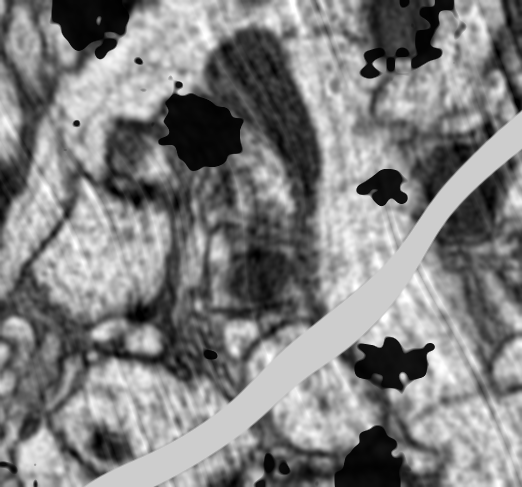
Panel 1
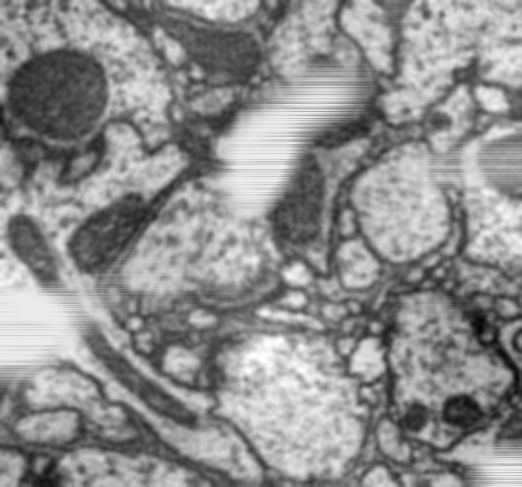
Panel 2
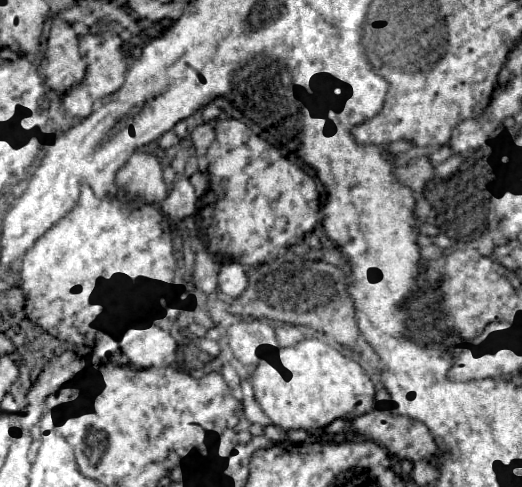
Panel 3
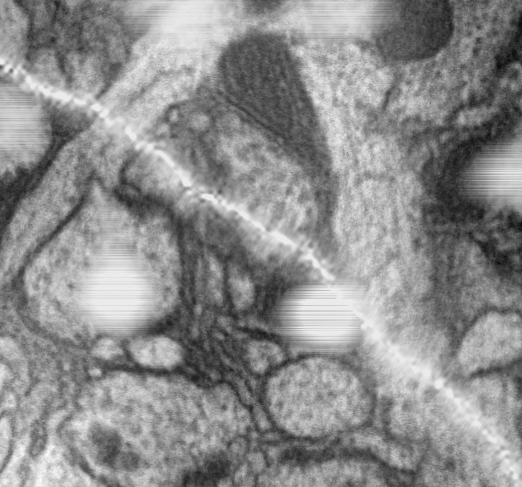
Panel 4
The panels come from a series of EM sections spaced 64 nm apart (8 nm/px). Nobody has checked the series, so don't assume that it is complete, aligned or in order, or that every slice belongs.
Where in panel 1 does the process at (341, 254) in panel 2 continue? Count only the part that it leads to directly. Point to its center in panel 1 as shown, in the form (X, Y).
(237, 337)

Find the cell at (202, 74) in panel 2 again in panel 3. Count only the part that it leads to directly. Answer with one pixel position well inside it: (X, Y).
(449, 167)

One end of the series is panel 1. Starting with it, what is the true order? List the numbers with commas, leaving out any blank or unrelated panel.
1, 4, 3, 2

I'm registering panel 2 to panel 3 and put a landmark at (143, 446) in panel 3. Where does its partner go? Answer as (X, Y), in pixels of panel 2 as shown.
(463, 366)

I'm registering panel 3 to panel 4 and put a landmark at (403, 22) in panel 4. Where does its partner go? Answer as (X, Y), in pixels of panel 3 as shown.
(401, 32)

